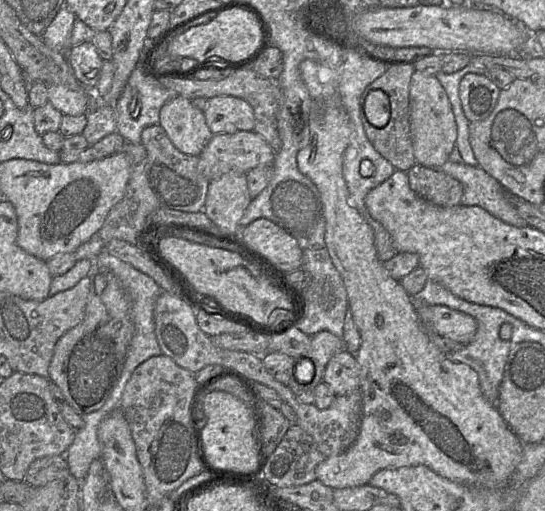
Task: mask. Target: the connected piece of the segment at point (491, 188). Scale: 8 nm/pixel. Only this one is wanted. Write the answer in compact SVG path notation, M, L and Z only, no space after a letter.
M448 160L442 166L431 169L444 172L461 183L463 187L461 205L479 206L497 219L509 225L515 227L528 227L526 220L523 219L517 210L512 206L512 197L518 196L507 190L495 178L488 175L479 166L470 166L464 163L454 163Z

